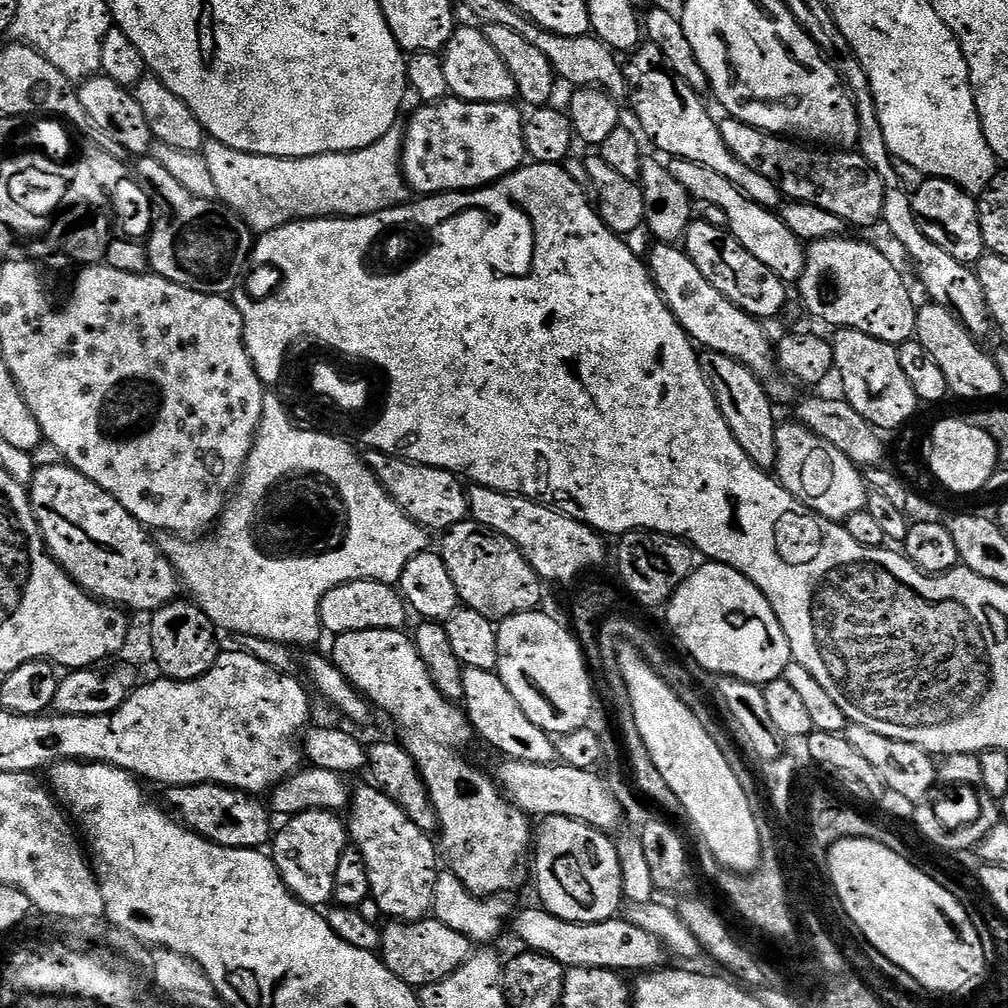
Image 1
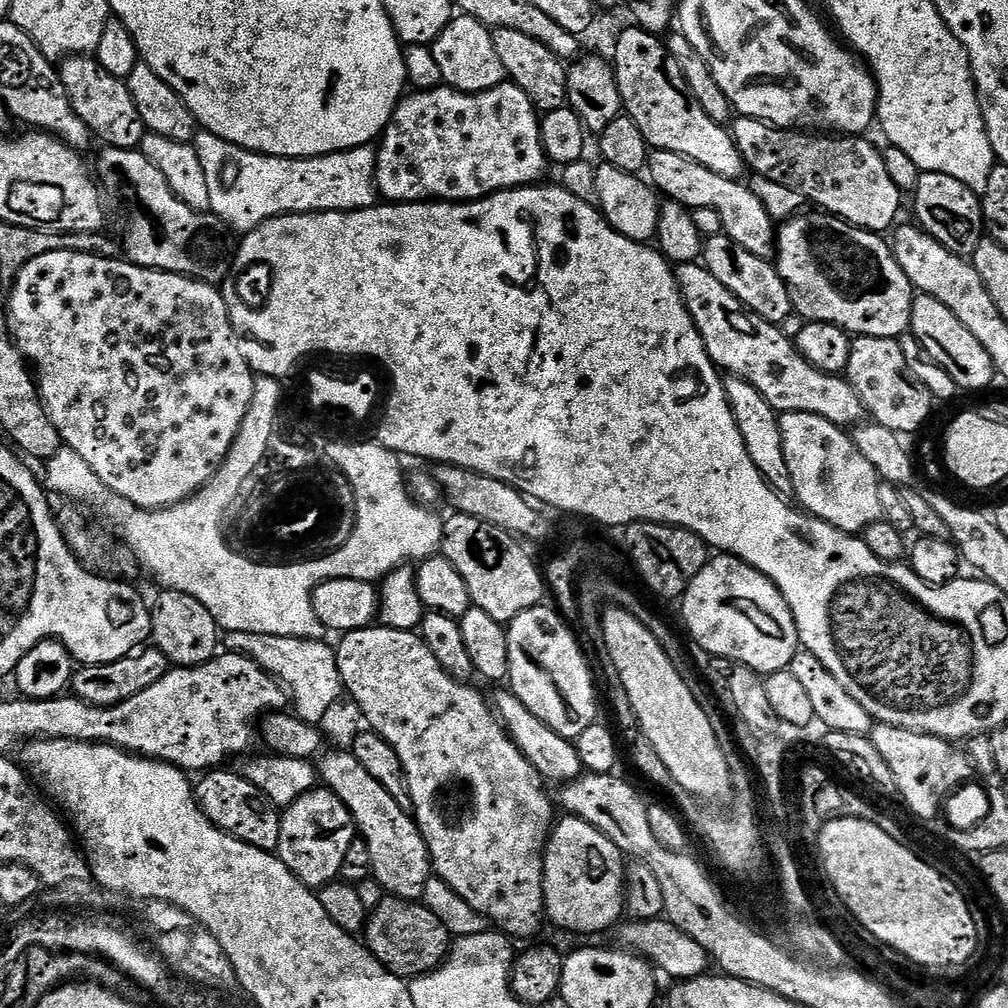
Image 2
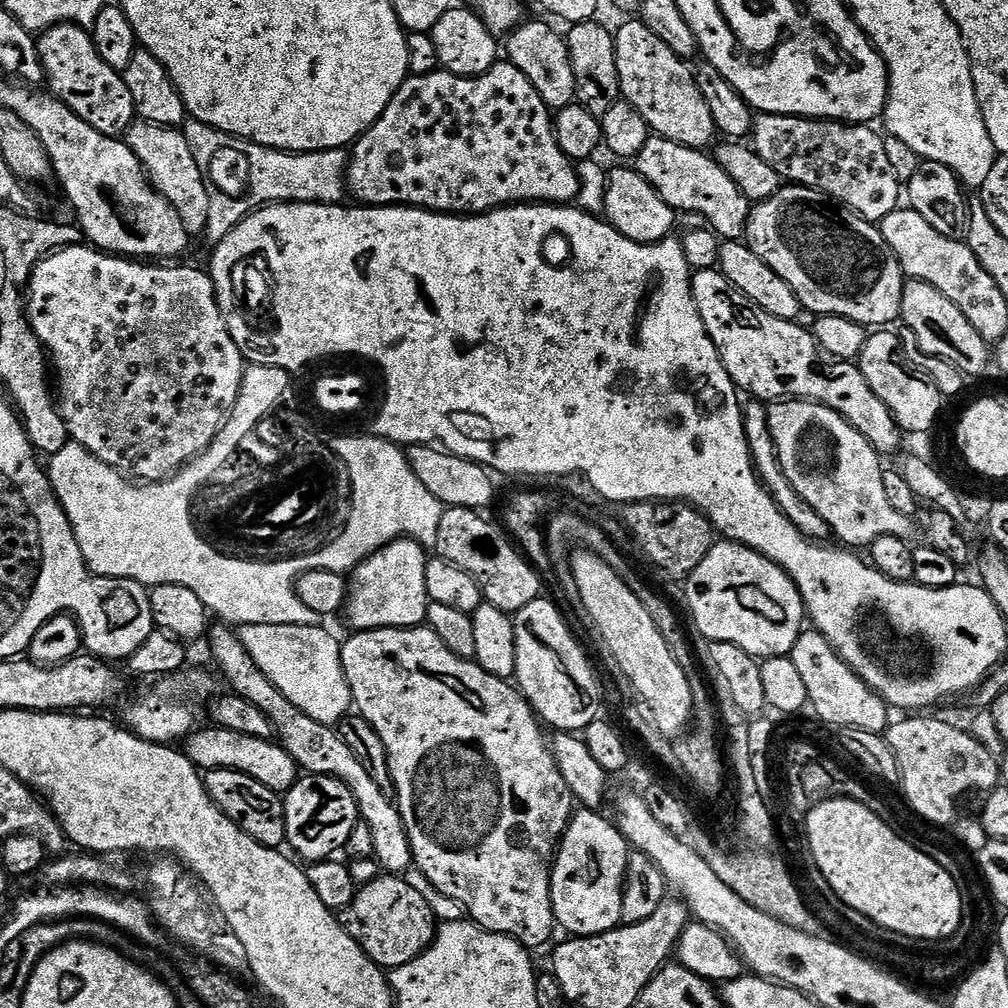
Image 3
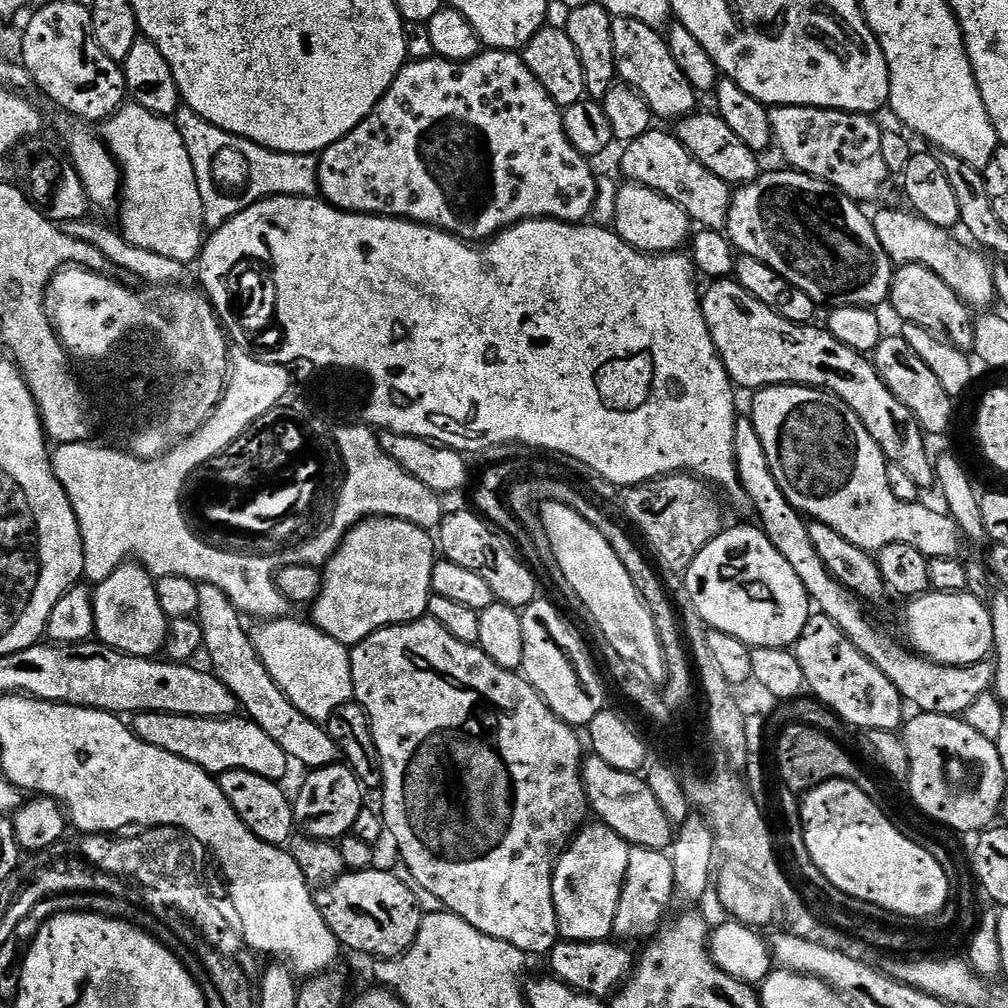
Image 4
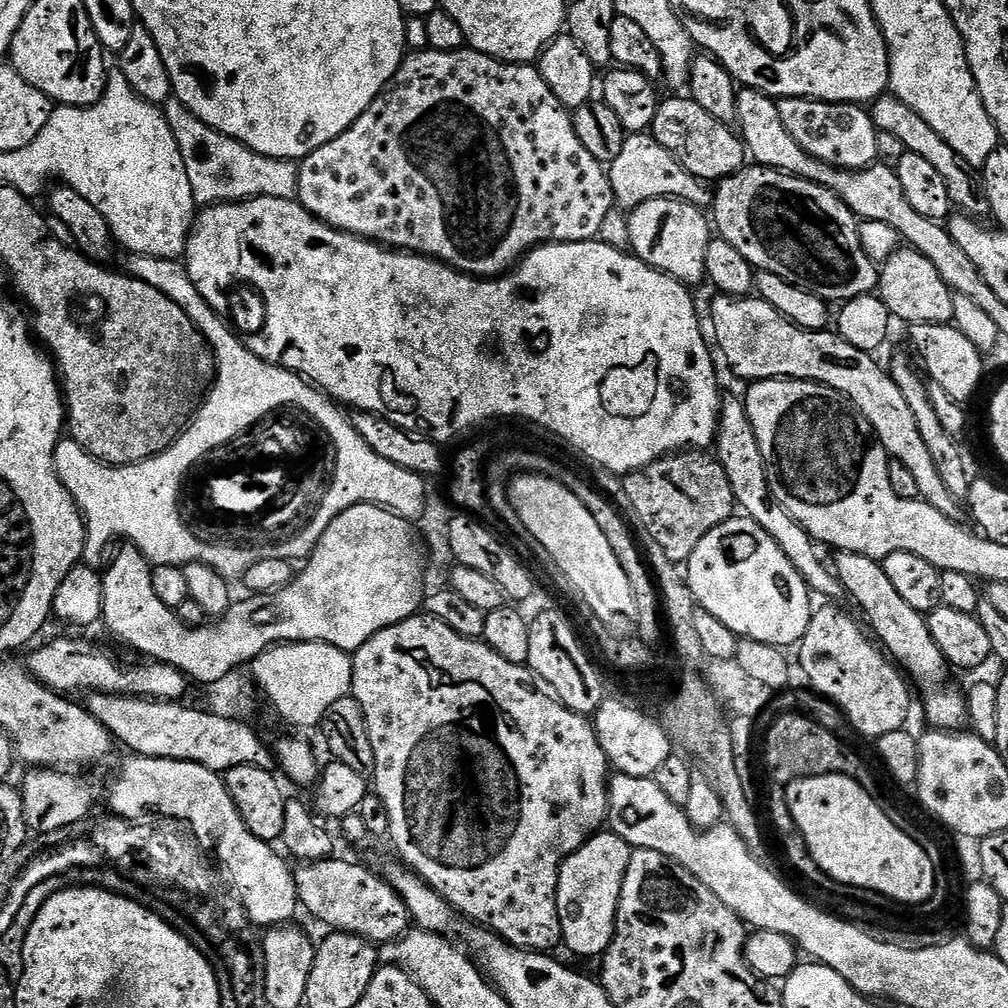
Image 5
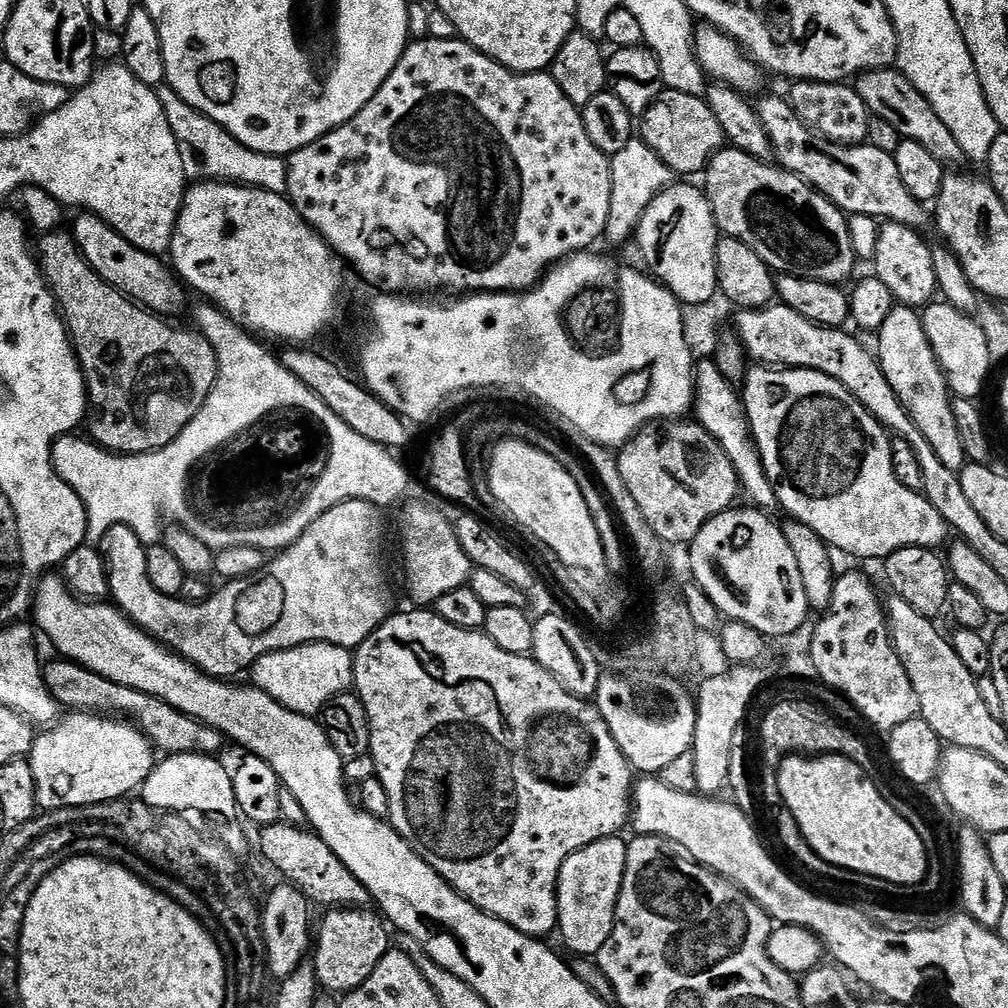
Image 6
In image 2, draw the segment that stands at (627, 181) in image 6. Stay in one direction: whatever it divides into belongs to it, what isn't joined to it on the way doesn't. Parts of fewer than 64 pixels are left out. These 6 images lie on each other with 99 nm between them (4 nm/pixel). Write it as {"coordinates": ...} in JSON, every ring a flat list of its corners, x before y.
{"coordinates":[[653,151,648,158,647,175,652,175,651,183,657,193,669,200,677,200,685,208,693,210,698,207,714,208,721,214,723,231,731,240,746,246,750,254,771,257,774,241,778,231,766,206,752,193,751,187,740,180,731,180,722,174,714,174,698,162,673,152]]}

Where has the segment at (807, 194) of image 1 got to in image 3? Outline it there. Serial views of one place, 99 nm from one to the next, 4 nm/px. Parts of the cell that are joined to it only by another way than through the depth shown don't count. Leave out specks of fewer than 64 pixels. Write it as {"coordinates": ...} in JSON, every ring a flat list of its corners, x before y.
{"coordinates":[[765,112,752,121,750,144,766,163,774,166,781,181,824,192,837,204,878,224,884,220,886,214,895,212,899,207,902,184,894,177,894,170,887,160,883,135,873,130,869,125,850,125,839,120,812,120,809,116,783,116]]}

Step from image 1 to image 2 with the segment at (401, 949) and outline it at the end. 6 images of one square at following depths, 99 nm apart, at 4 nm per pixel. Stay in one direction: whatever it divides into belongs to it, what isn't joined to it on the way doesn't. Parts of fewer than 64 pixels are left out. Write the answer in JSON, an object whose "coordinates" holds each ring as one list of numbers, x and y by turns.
{"coordinates":[[387,895,371,911,364,929,365,945,384,967,403,980,422,976,443,963,451,948,451,941,449,930,424,903,399,896]]}

